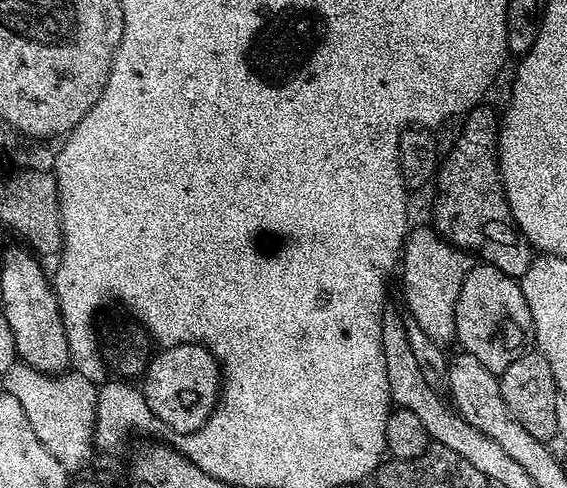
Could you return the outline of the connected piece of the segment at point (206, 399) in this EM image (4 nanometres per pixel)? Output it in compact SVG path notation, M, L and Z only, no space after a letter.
M184 342L180 346L167 346L159 349L149 359L144 381L144 395L152 413L167 431L175 430L179 436L185 436L199 430L218 404L220 363L206 347L192 342Z

